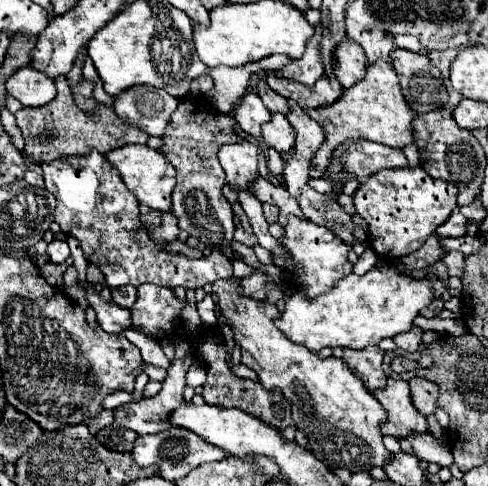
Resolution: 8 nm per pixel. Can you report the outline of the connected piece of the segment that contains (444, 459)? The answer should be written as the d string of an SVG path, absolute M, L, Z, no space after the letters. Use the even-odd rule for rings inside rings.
M410 433L408 437L408 443L412 445L412 451L418 459L424 459L424 461L432 461L432 463L438 463L440 467L448 467L452 465L452 453L448 447L444 447L438 439L434 439L430 433Z

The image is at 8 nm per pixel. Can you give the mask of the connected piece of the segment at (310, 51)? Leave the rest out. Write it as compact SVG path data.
M316 25L314 29L316 29L316 33L308 41L302 59L296 59L296 61L288 63L284 69L280 69L280 75L282 77L300 81L302 85L308 85L308 87L312 87L324 75L322 51L320 51L320 41L322 41L322 29L324 27L322 25Z

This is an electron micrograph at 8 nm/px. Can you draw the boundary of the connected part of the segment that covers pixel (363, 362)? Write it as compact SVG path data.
M364 347L360 351L344 349L342 359L348 363L352 373L356 373L364 381L366 389L374 393L376 389L382 389L386 383L386 375L382 371L382 357L384 351L380 351L378 347Z

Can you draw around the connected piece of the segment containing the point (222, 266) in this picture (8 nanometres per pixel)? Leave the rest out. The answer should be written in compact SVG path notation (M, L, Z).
M96 149L86 155L40 163L40 171L46 181L46 189L54 193L58 201L54 221L60 225L62 233L80 241L86 259L100 267L110 289L120 285L138 287L142 283L154 283L168 289L178 285L198 289L206 283L214 283L216 279L232 277L232 263L220 251L212 251L206 259L186 259L184 255L164 253L162 245L152 243L140 223L136 197L132 197L116 169L112 169L112 165Z

